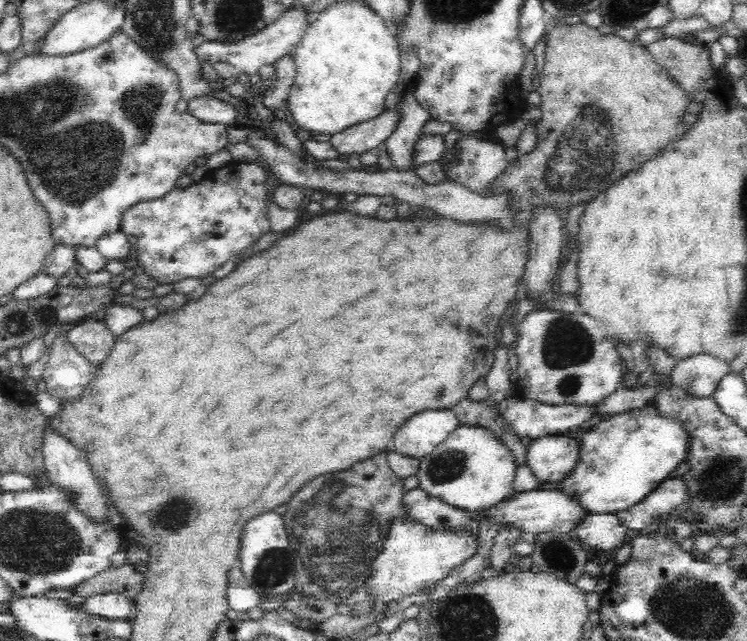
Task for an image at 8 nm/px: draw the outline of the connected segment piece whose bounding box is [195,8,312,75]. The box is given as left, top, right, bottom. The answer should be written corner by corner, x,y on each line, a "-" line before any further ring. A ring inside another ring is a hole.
298,8
284,13
274,24
254,36
244,36
244,38
232,42
205,41
195,49
197,59
203,65
214,66
218,63
228,63
234,66
238,73
256,74
266,64
274,65
287,54
292,46
297,44
305,32
306,26
310,23
309,18
312,19
310,15
302,13

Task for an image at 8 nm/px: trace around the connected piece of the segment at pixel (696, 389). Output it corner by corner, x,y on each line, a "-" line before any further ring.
701,353
677,361
670,373
670,380
672,385
696,397
707,398
712,397
714,388
726,374
729,374
726,360

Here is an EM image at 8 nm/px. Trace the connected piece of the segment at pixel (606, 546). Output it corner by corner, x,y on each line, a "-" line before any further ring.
592,513
573,535
596,550
612,552
615,549
623,554
628,545
628,529
617,514

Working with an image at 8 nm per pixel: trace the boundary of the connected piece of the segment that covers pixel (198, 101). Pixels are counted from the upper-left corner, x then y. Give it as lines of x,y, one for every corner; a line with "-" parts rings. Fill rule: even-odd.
203,96
187,100
185,117
194,118
201,123
224,123
228,126
235,124
238,112
230,105
215,97

